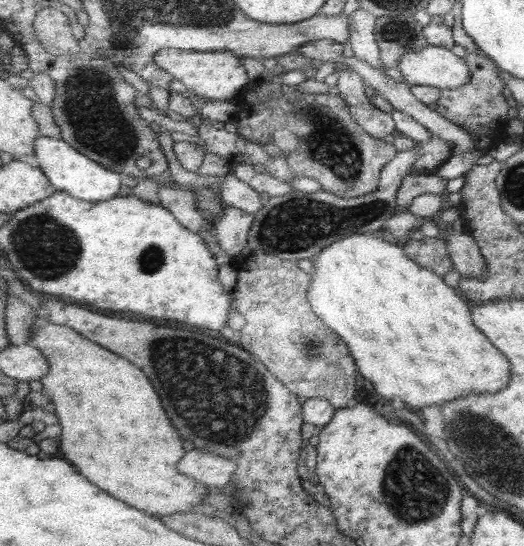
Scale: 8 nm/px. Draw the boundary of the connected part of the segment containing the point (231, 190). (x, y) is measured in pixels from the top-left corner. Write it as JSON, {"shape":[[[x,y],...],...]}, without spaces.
{"shape":[[[233,173],[223,177],[223,184],[218,186],[217,190],[225,206],[234,206],[251,215],[256,215],[266,203],[261,199],[261,193]]]}

